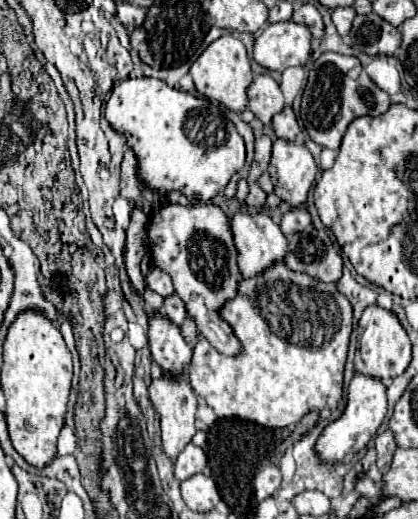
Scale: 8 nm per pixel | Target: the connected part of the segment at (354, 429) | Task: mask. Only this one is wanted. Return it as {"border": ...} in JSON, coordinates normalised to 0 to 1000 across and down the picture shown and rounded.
{"border":[[[847,719],[842,734],[833,742],[833,780],[828,780],[823,796],[770,830],[770,838],[756,854],[756,869],[761,869],[766,884],[775,892],[813,892],[813,888],[833,884],[833,877],[847,877],[861,865],[871,865],[876,854],[890,846],[890,838],[914,819],[923,792],[928,792],[923,742],[900,726]]]}

